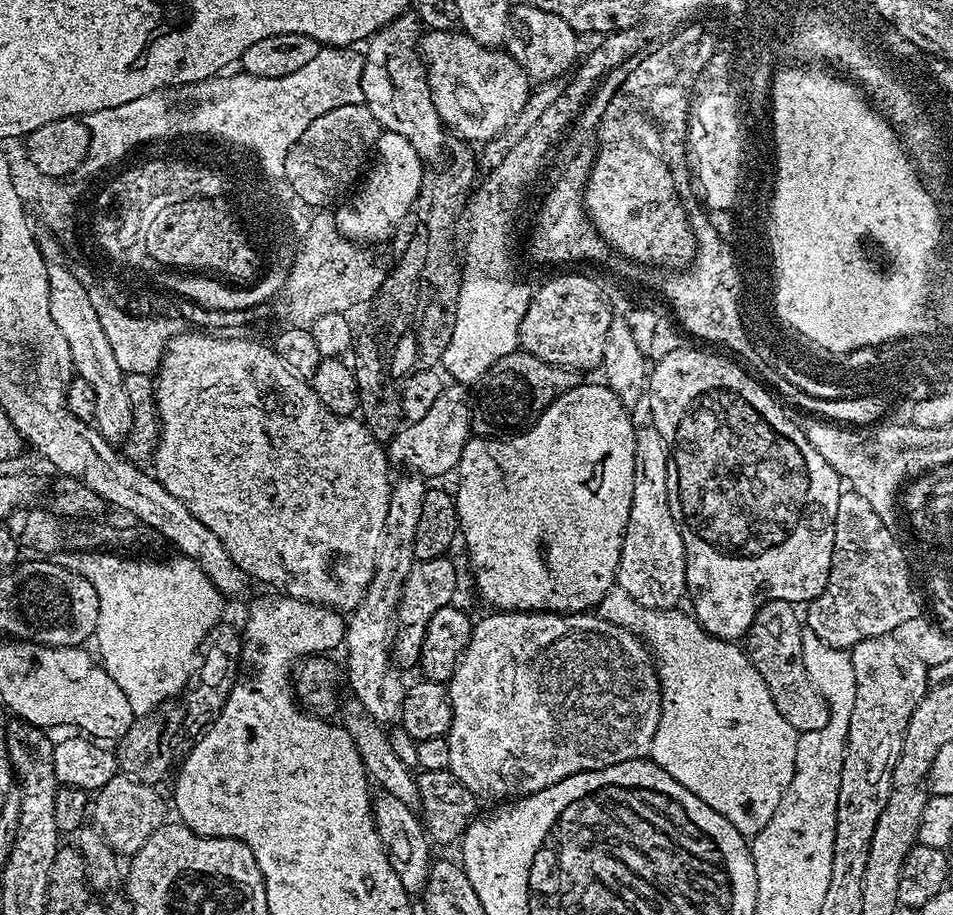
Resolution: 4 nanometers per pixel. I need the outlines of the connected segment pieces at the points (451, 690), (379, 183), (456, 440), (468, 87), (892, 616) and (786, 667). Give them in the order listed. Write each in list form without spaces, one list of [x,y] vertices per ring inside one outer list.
[[[496,610],[491,613],[493,616],[484,616],[481,620],[477,619],[472,626],[472,633],[468,639],[468,644],[464,647],[464,655],[461,656],[452,677],[448,679],[446,685],[448,689],[448,701],[452,707],[452,721],[448,727],[448,745],[450,746],[450,762],[447,771],[454,774],[454,778],[458,778],[458,782],[462,782],[462,786],[466,786],[466,790],[473,792],[478,798],[484,796],[488,800],[496,800],[492,802],[504,802],[509,798],[523,798],[542,790],[546,786],[554,786],[554,782],[562,782],[562,778],[570,778],[579,772],[593,772],[594,770],[602,770],[606,766],[614,766],[621,764],[627,760],[643,760],[652,751],[652,743],[654,742],[654,730],[658,730],[658,718],[660,717],[660,673],[658,665],[651,652],[648,651],[648,645],[643,643],[639,636],[635,636],[628,628],[623,628],[617,624],[612,624],[608,620],[604,620],[601,616],[595,614],[561,614],[559,612],[506,612]]]
[[[381,131],[374,145],[374,160],[375,156],[376,165],[367,169],[362,183],[355,189],[356,197],[349,204],[341,203],[334,212],[337,230],[347,240],[368,242],[366,240],[386,239],[392,228],[398,227],[407,216],[409,219],[416,197],[420,194],[426,164],[414,146],[402,138],[402,134]]]
[[[455,382],[445,383],[442,394],[434,401],[434,406],[419,422],[401,427],[391,440],[386,451],[389,461],[401,460],[405,469],[415,470],[425,478],[444,476],[455,469],[462,458],[462,450],[470,439],[470,396],[465,385]]]
[[[428,30],[420,37],[420,54],[428,75],[428,86],[434,102],[434,110],[438,112],[440,121],[453,137],[465,142],[490,141],[519,114],[522,106],[526,106],[530,95],[528,75],[525,74],[522,66],[518,66],[514,57],[509,56],[507,51],[499,47],[482,46],[462,30],[450,32]]]
[[[851,490],[841,491],[838,498],[838,514],[834,518],[834,550],[832,565],[826,586],[818,598],[814,598],[806,608],[806,627],[814,630],[822,642],[835,648],[850,650],[858,642],[875,636],[895,633],[902,622],[921,615],[920,600],[912,589],[912,572],[904,557],[904,548],[896,541],[893,529],[878,518],[866,499]]]
[[[765,600],[760,605],[754,622],[748,627],[746,651],[754,670],[762,674],[778,706],[778,714],[794,726],[797,734],[810,730],[822,730],[826,726],[828,707],[824,699],[814,690],[810,678],[806,678],[806,666],[802,666],[802,620],[796,617],[797,609],[784,600]]]

